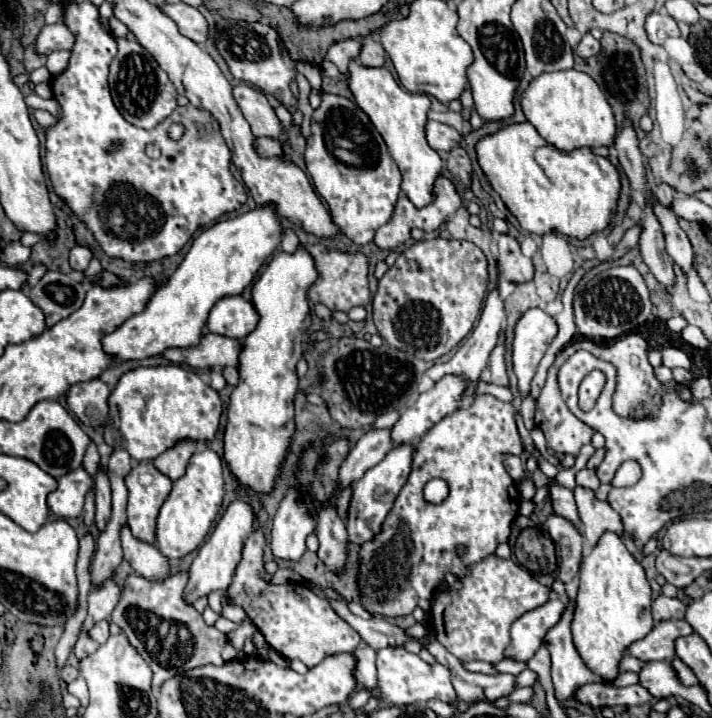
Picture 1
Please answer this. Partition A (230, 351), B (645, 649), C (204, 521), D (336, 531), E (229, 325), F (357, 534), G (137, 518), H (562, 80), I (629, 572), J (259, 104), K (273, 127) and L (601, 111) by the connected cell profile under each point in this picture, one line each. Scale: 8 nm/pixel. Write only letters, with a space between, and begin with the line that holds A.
A
B
C
D
E
F
G
H L
I
J K

